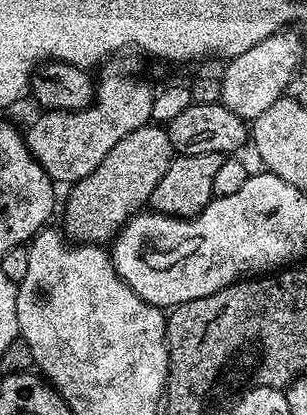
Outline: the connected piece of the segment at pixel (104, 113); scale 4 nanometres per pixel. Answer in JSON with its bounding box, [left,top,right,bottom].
[25,63,156,183]

